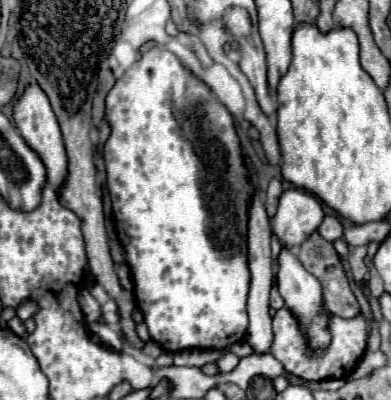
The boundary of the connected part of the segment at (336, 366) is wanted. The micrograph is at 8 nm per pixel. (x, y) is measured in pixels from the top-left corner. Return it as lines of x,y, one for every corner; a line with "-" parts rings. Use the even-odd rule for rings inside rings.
282,307
274,315
274,345
272,345
272,355
286,367
286,371
308,379
308,381
322,381
322,379
346,379
356,365
360,363
364,351
366,351
366,333
368,333
368,323
364,315
356,315
354,319
342,319
338,315
330,315
328,329
332,335
330,345
326,347
324,355
314,355
310,351
310,343
304,335
304,331
298,325
298,319
292,315
288,307

